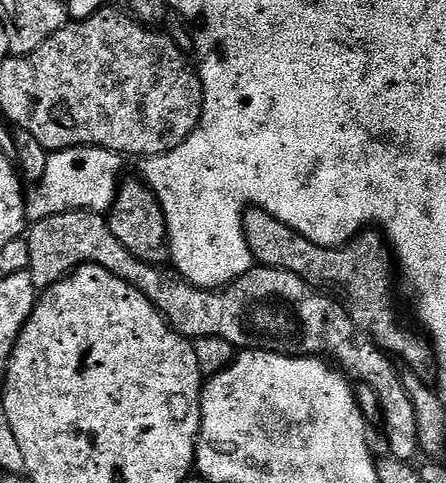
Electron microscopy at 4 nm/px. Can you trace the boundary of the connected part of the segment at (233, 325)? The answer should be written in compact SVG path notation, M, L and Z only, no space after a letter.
M69 210L47 216L27 229L26 239L30 246L27 272L34 278L38 290L51 288L83 264L97 264L142 290L142 294L146 294L146 298L150 298L153 306L164 315L168 325L183 336L219 336L236 350L283 352L286 356L303 353L313 358L333 356L337 360L335 363L357 385L368 384L369 390L376 395L384 411L384 440L392 451L389 453L395 459L407 462L415 461L415 456L418 456L420 443L416 411L402 372L392 365L395 364L393 357L349 318L342 305L302 282L302 278L281 268L253 266L225 288L196 288L175 270L134 258L134 254L114 238L107 219L99 212Z

